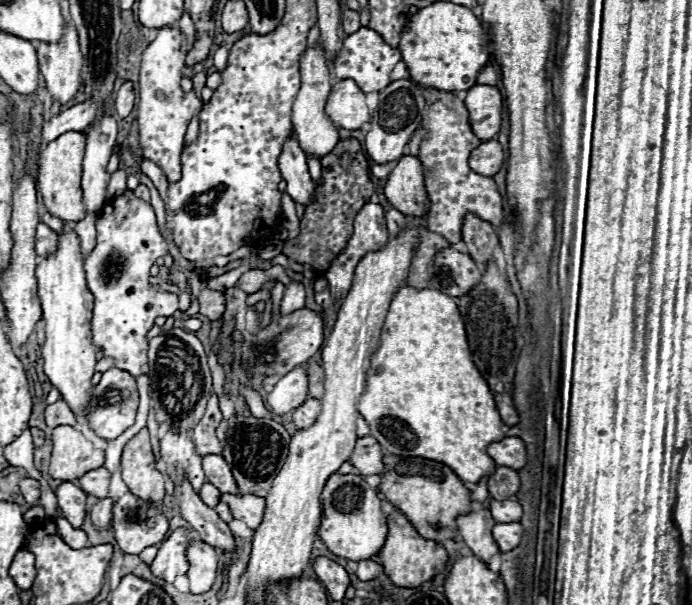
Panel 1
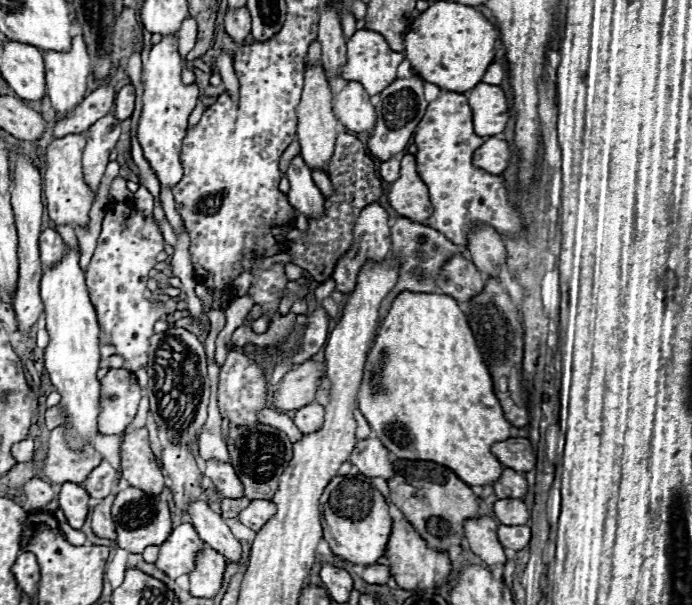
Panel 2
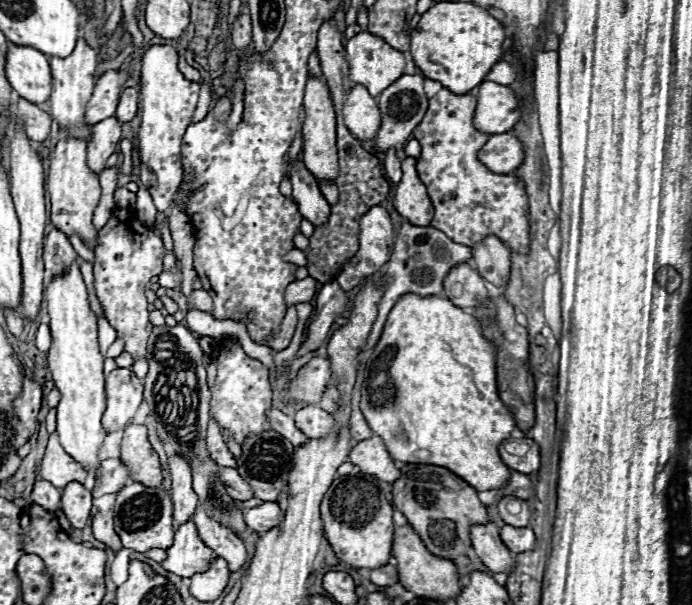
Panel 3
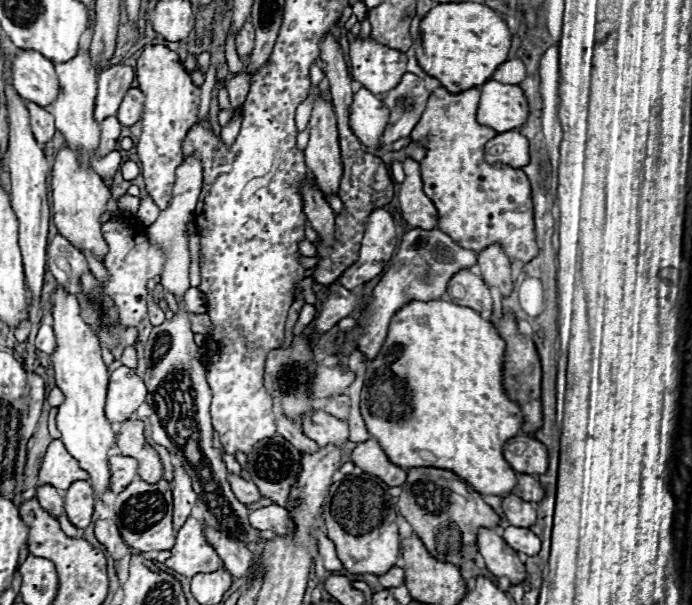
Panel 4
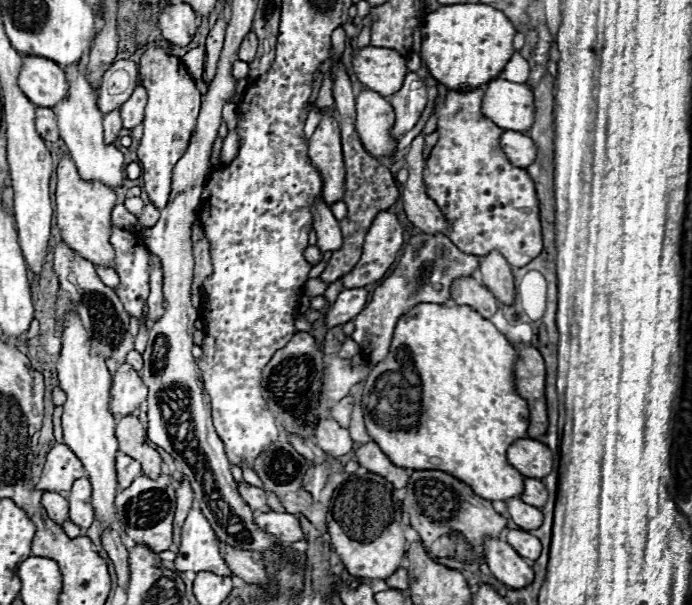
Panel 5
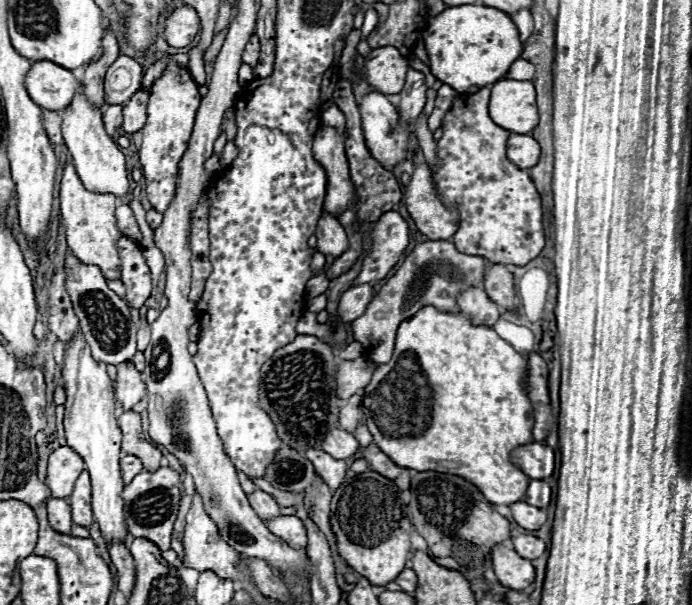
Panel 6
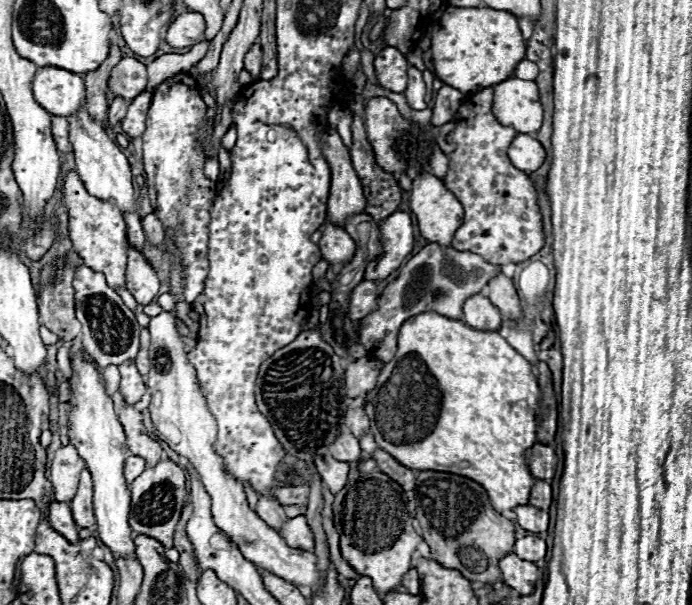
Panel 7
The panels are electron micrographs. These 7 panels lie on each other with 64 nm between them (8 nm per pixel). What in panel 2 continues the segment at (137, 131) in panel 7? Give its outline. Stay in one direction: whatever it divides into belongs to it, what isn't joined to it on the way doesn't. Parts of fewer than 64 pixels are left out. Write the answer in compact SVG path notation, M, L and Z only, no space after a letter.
M128 84L124 86L118 94L116 94L116 110L114 110L114 116L118 120L128 120L134 112L134 100L136 100L136 94L134 94L134 86Z

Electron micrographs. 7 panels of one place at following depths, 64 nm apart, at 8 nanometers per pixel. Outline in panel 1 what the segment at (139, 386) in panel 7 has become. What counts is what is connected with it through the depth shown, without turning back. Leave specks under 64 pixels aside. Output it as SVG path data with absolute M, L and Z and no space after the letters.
M110 368L104 372L102 380L96 384L94 388L94 412L88 418L90 428L106 440L114 440L118 438L126 428L130 428L134 424L134 416L138 410L138 388L136 388L136 378L130 376L126 370L118 370L118 368Z

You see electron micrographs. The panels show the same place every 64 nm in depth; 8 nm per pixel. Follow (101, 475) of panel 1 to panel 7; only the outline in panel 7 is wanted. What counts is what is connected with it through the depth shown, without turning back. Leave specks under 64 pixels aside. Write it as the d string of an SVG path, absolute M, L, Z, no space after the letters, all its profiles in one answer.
M130 456L130 458L126 460L126 466L124 466L124 476L126 476L126 480L128 480L128 482L134 482L134 480L144 472L144 468L146 468L144 458L140 458L140 456Z

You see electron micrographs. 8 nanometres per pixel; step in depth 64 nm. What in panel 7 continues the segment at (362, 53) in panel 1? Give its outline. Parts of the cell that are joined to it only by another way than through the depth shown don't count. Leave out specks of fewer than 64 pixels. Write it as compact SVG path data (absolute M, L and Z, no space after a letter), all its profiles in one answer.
M392 46L384 48L382 52L376 54L374 68L376 68L376 74L378 74L380 86L384 86L384 88L388 88L396 94L402 94L406 90L408 62L406 62L402 52L398 52Z

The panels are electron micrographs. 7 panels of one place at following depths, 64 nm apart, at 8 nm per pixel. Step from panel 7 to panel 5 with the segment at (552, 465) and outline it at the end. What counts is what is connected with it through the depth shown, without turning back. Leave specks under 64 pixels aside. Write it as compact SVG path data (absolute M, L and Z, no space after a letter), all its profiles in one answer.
M522 438L508 448L508 462L526 478L544 478L552 472L552 452L538 440Z

